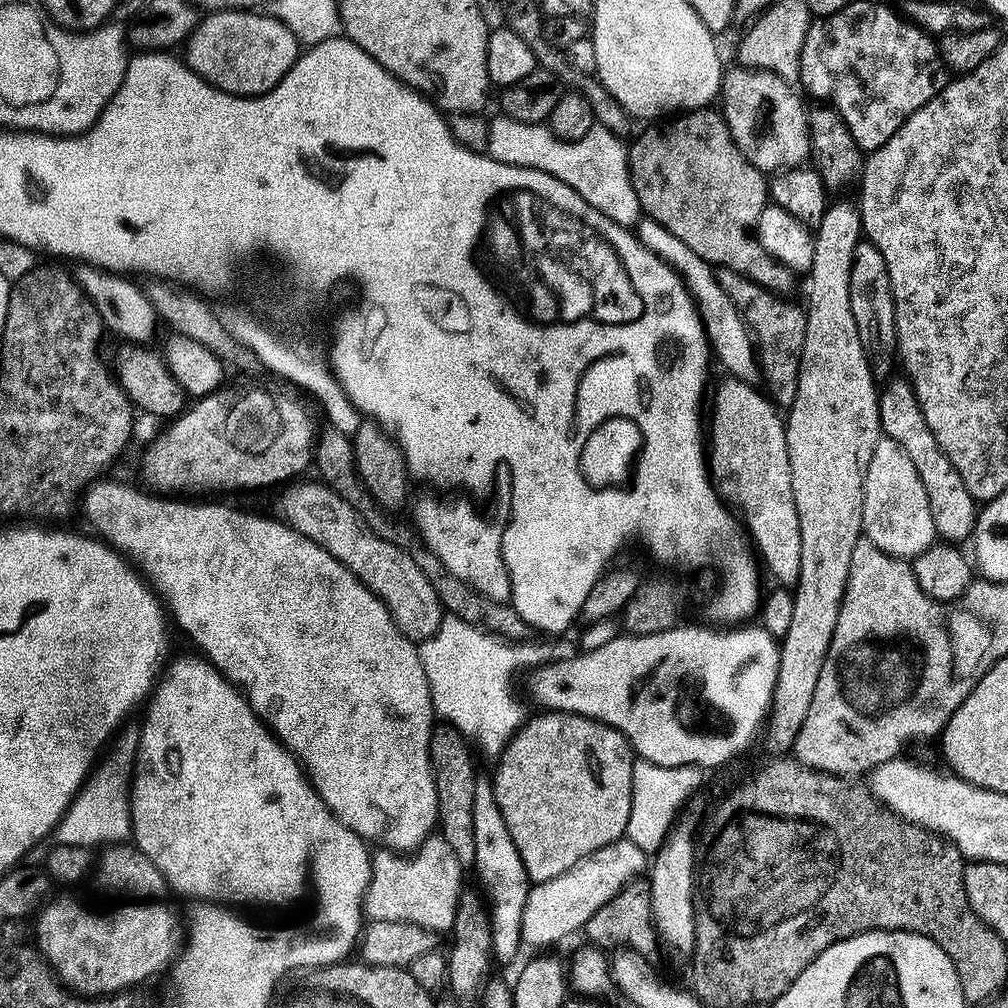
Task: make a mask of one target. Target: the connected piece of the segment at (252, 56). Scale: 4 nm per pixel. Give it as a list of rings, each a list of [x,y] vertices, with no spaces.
[[[216,10],[211,14],[205,15],[203,19],[199,21],[199,24],[186,41],[186,48],[188,48],[188,56],[186,55],[188,67],[191,68],[193,72],[197,72],[207,84],[213,84],[215,88],[220,88],[224,92],[229,92],[231,96],[261,96],[264,92],[269,92],[269,90],[274,88],[276,83],[292,69],[294,62],[300,57],[302,44],[296,33],[293,32],[287,24],[282,23],[271,14],[261,14],[256,10]]]

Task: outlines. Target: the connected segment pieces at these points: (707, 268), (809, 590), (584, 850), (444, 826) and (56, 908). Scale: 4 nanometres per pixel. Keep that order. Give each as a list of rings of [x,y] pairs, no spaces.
[[[645,216],[641,217],[634,232],[644,248],[662,258],[682,276],[684,284],[699,310],[700,320],[703,322],[704,332],[708,336],[709,345],[715,359],[717,356],[731,377],[738,378],[746,383],[757,383],[760,378],[760,371],[751,333],[741,318],[740,312],[731,302],[729,295],[722,290],[721,284],[717,282],[713,265],[699,258],[690,246],[679,241],[674,234],[671,234],[660,223],[654,222],[653,219]]]
[[[840,200],[837,204],[829,203],[824,209],[824,217],[814,228],[814,262],[808,268],[808,281],[804,284],[808,304],[806,303],[804,345],[800,355],[798,394],[794,394],[792,407],[787,409],[784,425],[794,503],[802,534],[802,554],[801,572],[792,598],[794,614],[790,614],[790,626],[779,641],[778,678],[772,691],[772,707],[766,717],[768,748],[772,754],[784,754],[791,749],[806,718],[806,710],[810,710],[810,698],[814,698],[814,686],[818,686],[818,674],[822,674],[822,662],[826,662],[830,638],[834,638],[834,626],[838,620],[838,610],[844,597],[850,568],[850,554],[854,552],[857,541],[862,538],[862,498],[870,454],[874,454],[874,446],[882,438],[879,420],[880,392],[878,384],[876,386],[878,380],[858,334],[854,310],[850,310],[850,266],[854,262],[854,250],[861,242],[859,207],[848,200]]]
[[[548,710],[540,715],[544,716],[538,716],[534,720],[532,718],[525,719],[524,725],[517,730],[512,741],[507,744],[495,761],[495,764],[497,763],[496,774],[494,773],[491,777],[493,792],[497,798],[502,819],[506,822],[506,827],[514,840],[514,846],[517,847],[518,854],[521,855],[522,864],[526,868],[526,874],[532,884],[541,884],[550,878],[558,878],[558,874],[566,874],[566,870],[570,870],[570,866],[582,862],[582,858],[594,854],[594,850],[602,850],[602,846],[621,839],[627,833],[630,802],[632,801],[632,762],[634,759],[634,753],[628,744],[628,739],[618,730],[614,730],[602,722],[579,716],[573,712]]]
[[[433,727],[428,756],[432,760],[432,777],[436,780],[438,832],[462,866],[472,866],[475,862],[473,807],[478,767],[472,761],[471,751],[469,741],[456,728]]]
[[[125,842],[122,844],[113,844],[105,847],[99,853],[98,859],[94,864],[94,875],[91,877],[92,889],[89,890],[85,896],[60,896],[49,899],[47,903],[39,909],[36,920],[36,944],[41,956],[44,957],[45,962],[52,967],[56,977],[60,979],[61,984],[68,988],[71,992],[76,993],[77,996],[111,996],[113,994],[123,993],[125,990],[132,990],[135,984],[140,984],[143,980],[148,980],[151,976],[156,976],[159,972],[167,973],[170,965],[179,956],[182,945],[186,940],[186,928],[180,920],[176,917],[176,912],[172,909],[172,904],[168,901],[170,897],[170,889],[168,883],[164,880],[164,875],[158,870],[158,866],[154,866],[154,862],[150,862],[150,858],[146,858],[146,854],[142,854],[139,848],[133,846],[131,843]]]

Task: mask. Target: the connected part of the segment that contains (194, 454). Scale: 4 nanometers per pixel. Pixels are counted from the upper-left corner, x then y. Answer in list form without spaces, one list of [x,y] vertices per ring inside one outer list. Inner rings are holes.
[[[225,383],[218,390],[199,397],[194,403],[185,407],[179,416],[175,417],[173,424],[162,433],[148,448],[144,456],[144,476],[153,484],[155,491],[160,494],[188,494],[184,492],[232,492],[235,488],[268,488],[271,484],[283,485],[285,482],[295,481],[304,471],[311,469],[314,464],[314,449],[318,444],[318,433],[308,408],[296,396],[287,396],[276,388],[267,388],[264,384],[231,384]]]

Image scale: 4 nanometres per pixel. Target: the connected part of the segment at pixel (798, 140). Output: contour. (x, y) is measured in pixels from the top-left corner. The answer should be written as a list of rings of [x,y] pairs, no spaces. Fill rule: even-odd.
[[[733,67],[722,76],[722,115],[738,150],[765,174],[801,167],[812,155],[808,113],[806,104],[800,101],[801,93],[792,89],[787,79],[766,69]]]

